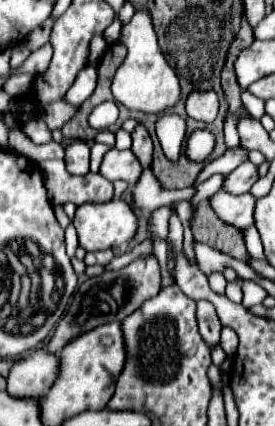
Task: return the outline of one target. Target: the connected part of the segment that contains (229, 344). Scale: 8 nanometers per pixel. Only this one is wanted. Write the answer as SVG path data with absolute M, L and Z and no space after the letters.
M223 327L220 336L220 346L227 356L234 356L238 347L238 336L236 332L229 327Z

